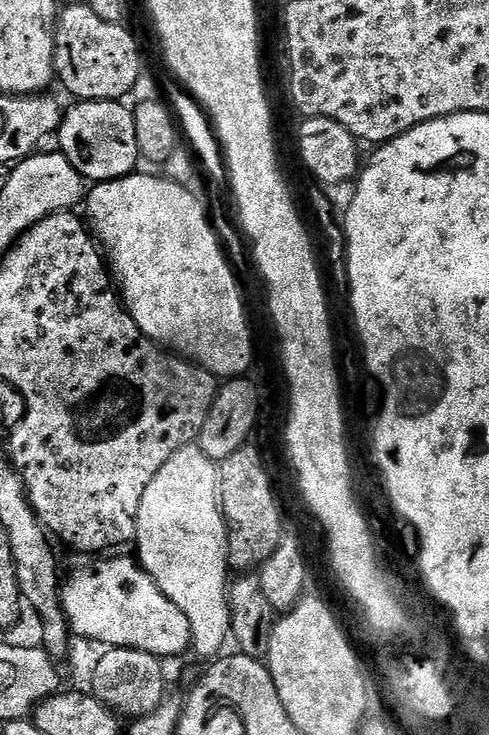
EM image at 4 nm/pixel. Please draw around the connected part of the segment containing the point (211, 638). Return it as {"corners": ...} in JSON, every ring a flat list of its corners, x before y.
{"corners":[[189,442,154,474,136,515,136,539,134,548,140,551,138,563,148,577,186,614,190,633,190,648,194,653,207,658,221,655,224,643,230,640,232,631,231,606,228,604,230,585,230,565,228,562,228,525,224,523,224,511,220,508,220,491,218,490,217,461,211,460,200,448,199,443]]}

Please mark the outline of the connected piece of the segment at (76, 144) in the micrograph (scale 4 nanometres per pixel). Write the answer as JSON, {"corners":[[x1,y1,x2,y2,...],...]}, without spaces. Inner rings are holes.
{"corners":[[85,100,83,102,73,103,73,108,63,113,60,126,58,129,58,137,60,136,59,151,63,152,64,157,72,163,74,170,78,170,84,175,85,181,88,182,107,182,110,180,121,180,123,176,133,175,137,171,136,163,141,163,142,157,140,147,138,146,138,134,136,133,136,117,131,107,127,108,127,103,119,100]]}

